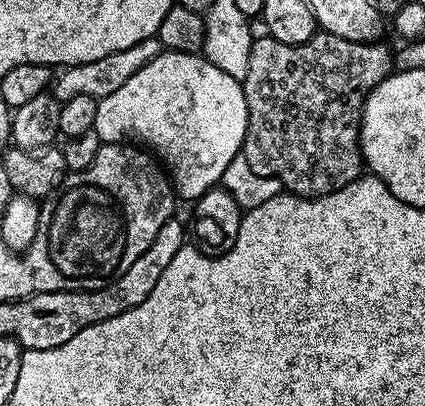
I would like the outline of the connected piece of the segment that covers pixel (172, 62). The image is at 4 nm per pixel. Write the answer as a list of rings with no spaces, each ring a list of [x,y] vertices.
[[[163,49],[121,89],[99,100],[93,130],[103,143],[134,141],[159,154],[178,198],[194,201],[222,180],[233,157],[242,152],[246,128],[247,106],[240,80],[217,69],[202,54]]]

